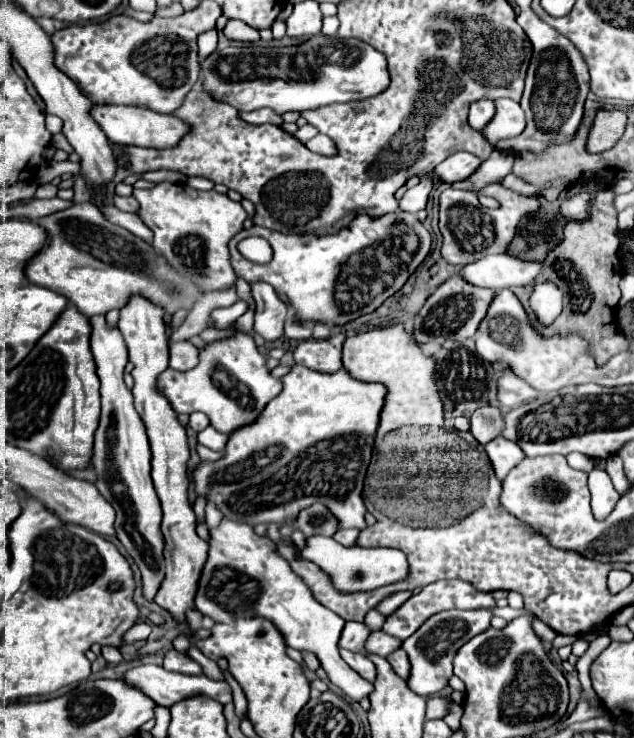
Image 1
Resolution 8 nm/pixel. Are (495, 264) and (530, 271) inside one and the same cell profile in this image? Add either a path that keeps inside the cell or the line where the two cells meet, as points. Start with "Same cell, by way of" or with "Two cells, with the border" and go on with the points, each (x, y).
Same cell, by way of (512, 276)

